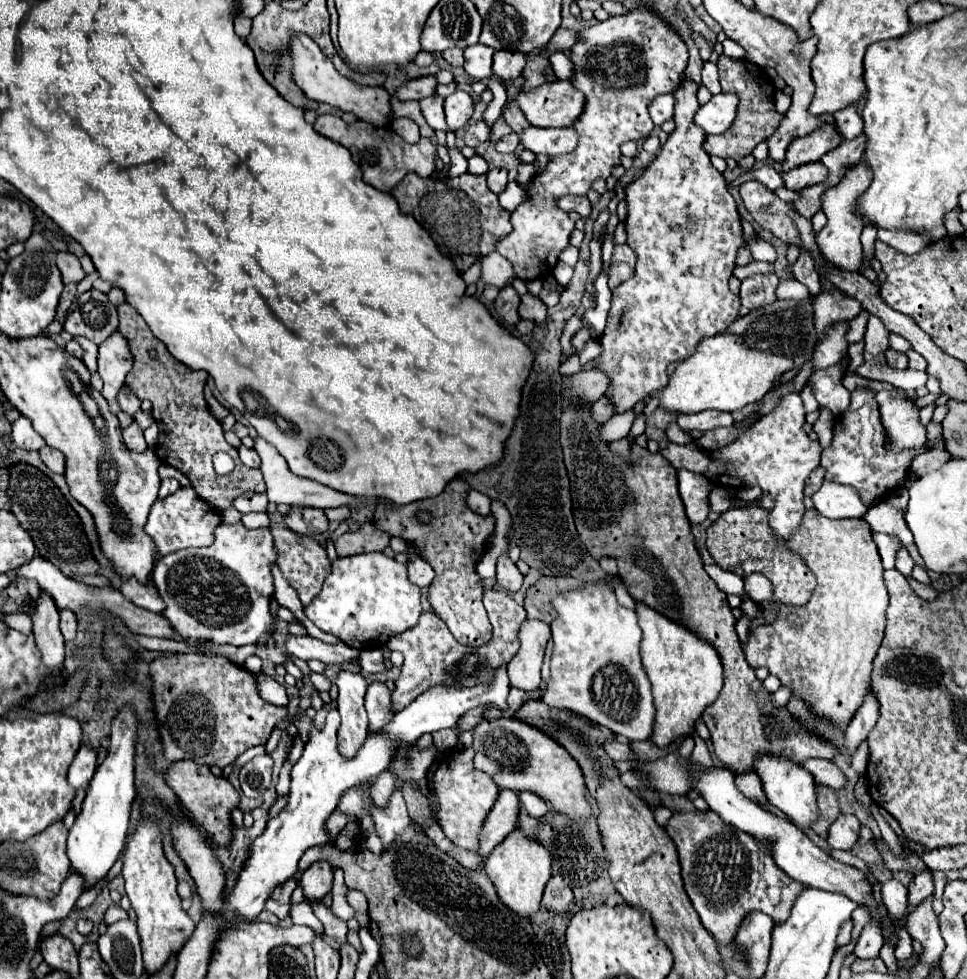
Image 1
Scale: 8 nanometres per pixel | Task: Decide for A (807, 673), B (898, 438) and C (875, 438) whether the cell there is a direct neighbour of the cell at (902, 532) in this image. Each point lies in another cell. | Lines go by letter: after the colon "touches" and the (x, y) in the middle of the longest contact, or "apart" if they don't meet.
A: touches (867, 523)
B: apart
C: touches (876, 503)

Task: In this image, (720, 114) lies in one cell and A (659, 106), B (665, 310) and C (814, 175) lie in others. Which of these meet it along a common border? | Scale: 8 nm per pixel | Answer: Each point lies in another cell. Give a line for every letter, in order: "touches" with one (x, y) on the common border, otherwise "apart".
A: apart
B: touches (695, 124)
C: apart

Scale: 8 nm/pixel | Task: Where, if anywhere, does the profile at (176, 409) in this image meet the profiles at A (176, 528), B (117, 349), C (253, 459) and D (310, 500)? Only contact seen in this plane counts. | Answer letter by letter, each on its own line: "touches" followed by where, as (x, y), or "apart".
A: touches (204, 500)
B: touches (129, 351)
C: touches (244, 463)
D: touches (263, 479)

